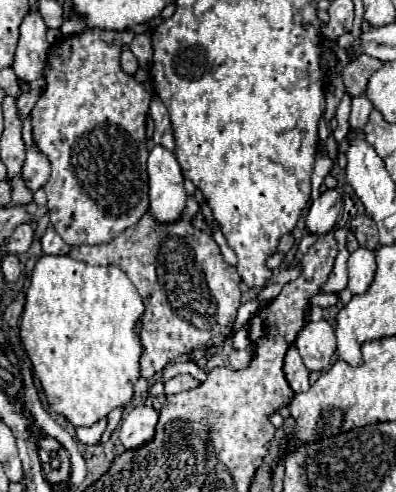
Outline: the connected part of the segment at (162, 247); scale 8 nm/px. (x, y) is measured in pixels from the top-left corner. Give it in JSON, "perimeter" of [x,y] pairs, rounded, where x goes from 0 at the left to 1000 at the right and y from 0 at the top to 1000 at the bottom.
{"perimeter":[[[374,429],[343,457],[323,461],[268,498],[192,498],[172,514],[182,526],[227,539],[298,539],[364,608],[369,640],[354,689],[364,717],[354,762],[384,770],[434,730],[485,717],[500,705],[540,705],[586,681],[601,624],[611,620],[606,559],[576,539],[530,474],[490,461],[485,449],[399,453]]]}

